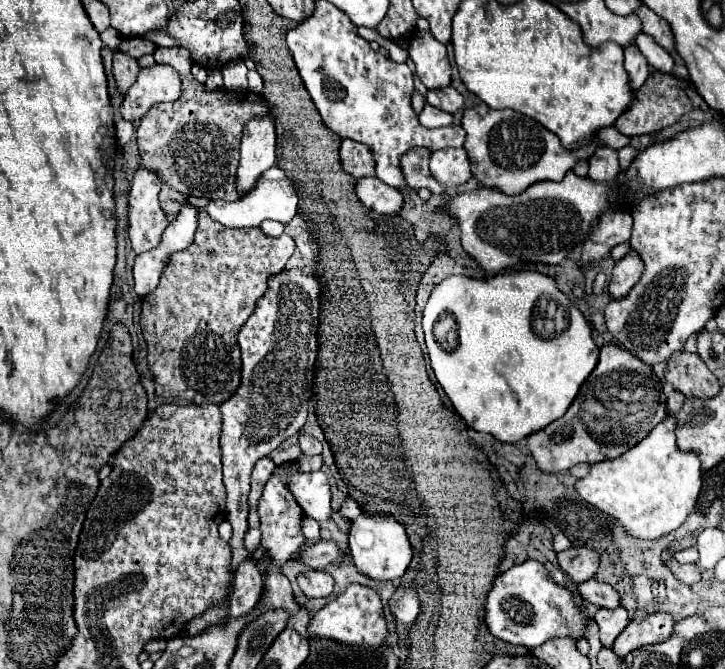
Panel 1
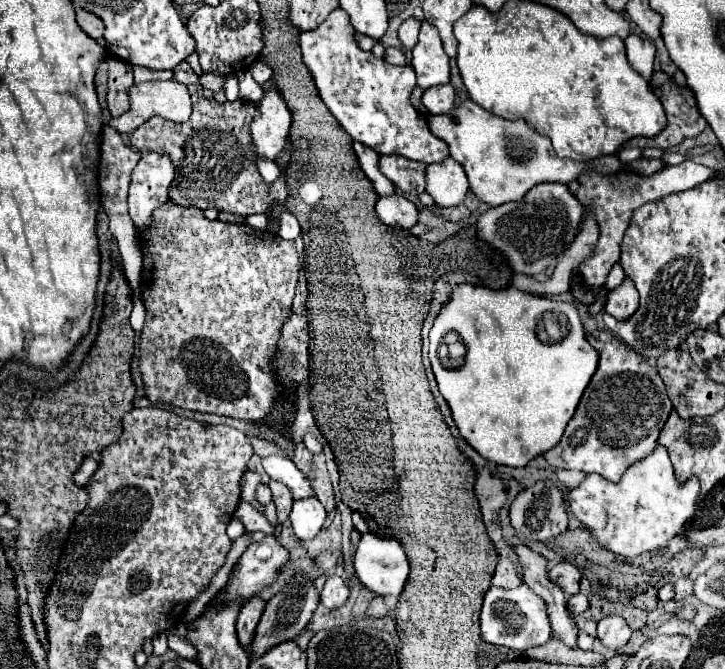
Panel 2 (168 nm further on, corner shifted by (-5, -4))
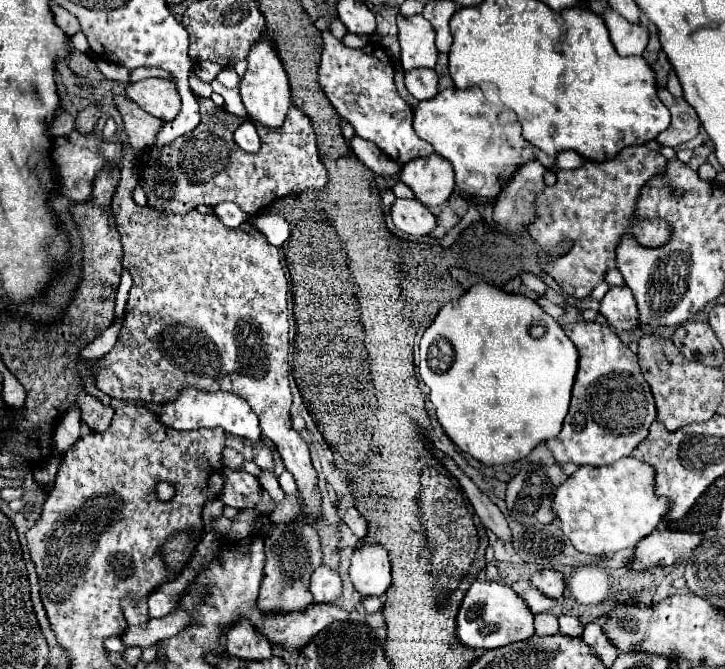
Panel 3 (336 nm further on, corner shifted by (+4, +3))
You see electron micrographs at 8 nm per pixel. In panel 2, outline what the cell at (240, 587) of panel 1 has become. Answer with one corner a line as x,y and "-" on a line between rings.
252,597
242,609
240,609
240,615
238,615
238,621
236,621
236,633
238,633
238,641
240,645
252,653
252,639
254,639
254,633
256,633
256,625
262,617
262,611
264,611
264,601
258,599
258,597

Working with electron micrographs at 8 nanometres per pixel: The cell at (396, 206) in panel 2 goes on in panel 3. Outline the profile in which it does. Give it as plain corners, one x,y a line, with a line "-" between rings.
397,198
391,206
393,224
413,236
425,236
435,228
435,216
419,200

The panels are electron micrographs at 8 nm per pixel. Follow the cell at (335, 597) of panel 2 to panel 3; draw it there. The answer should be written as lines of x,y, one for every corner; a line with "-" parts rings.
319,566
311,576
311,592
317,604
333,604
341,596
339,574
327,566

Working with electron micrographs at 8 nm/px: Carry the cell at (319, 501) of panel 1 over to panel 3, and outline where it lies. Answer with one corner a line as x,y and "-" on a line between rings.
185,388
175,402
163,404
163,410
159,412
159,420
165,426
171,426
175,430
199,430
199,428
221,426
227,434
243,436
243,438
251,440
251,444
259,442
257,428
255,428
255,436
251,432
251,426
259,426
259,420
255,416
255,412
249,408
249,404
243,398
239,398
231,392
211,394
211,392
203,392
203,390
195,390
195,388

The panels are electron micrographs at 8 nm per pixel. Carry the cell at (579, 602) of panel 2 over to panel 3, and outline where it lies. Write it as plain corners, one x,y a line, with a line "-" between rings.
529,586
525,592
521,592
521,596
523,596
523,600
527,602
527,606
531,608
531,612
535,612
535,614
539,614
539,612
549,612
551,608
555,608
555,606
559,604
557,600
545,596
543,592
539,592
539,590
533,588
533,586

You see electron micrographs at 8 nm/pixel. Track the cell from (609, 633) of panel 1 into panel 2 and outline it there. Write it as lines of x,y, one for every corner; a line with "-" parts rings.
610,615
610,617
604,617
602,621
598,621
596,637
602,641
604,647
616,651
628,643
630,627
620,615

